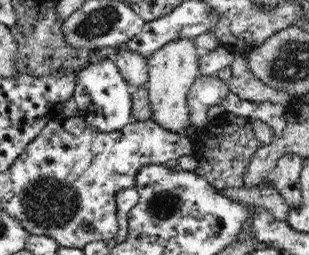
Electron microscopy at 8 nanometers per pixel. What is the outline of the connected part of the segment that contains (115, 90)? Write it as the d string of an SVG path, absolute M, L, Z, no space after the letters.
M92 51L88 62L84 65L84 70L78 76L73 98L78 103L78 108L82 111L81 116L84 116L84 120L108 134L112 131L118 131L119 128L132 122L130 118L133 110L131 89L122 78L122 73L118 70L116 63L105 60L101 56L93 54Z

